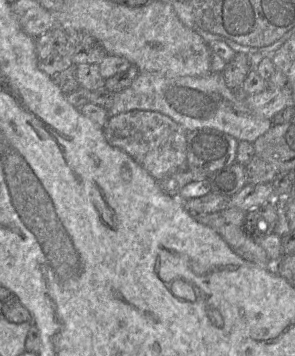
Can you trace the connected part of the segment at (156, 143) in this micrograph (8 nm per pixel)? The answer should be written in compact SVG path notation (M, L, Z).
M132 110L110 117L103 128L106 141L130 155L155 180L186 168L188 132L157 111Z

